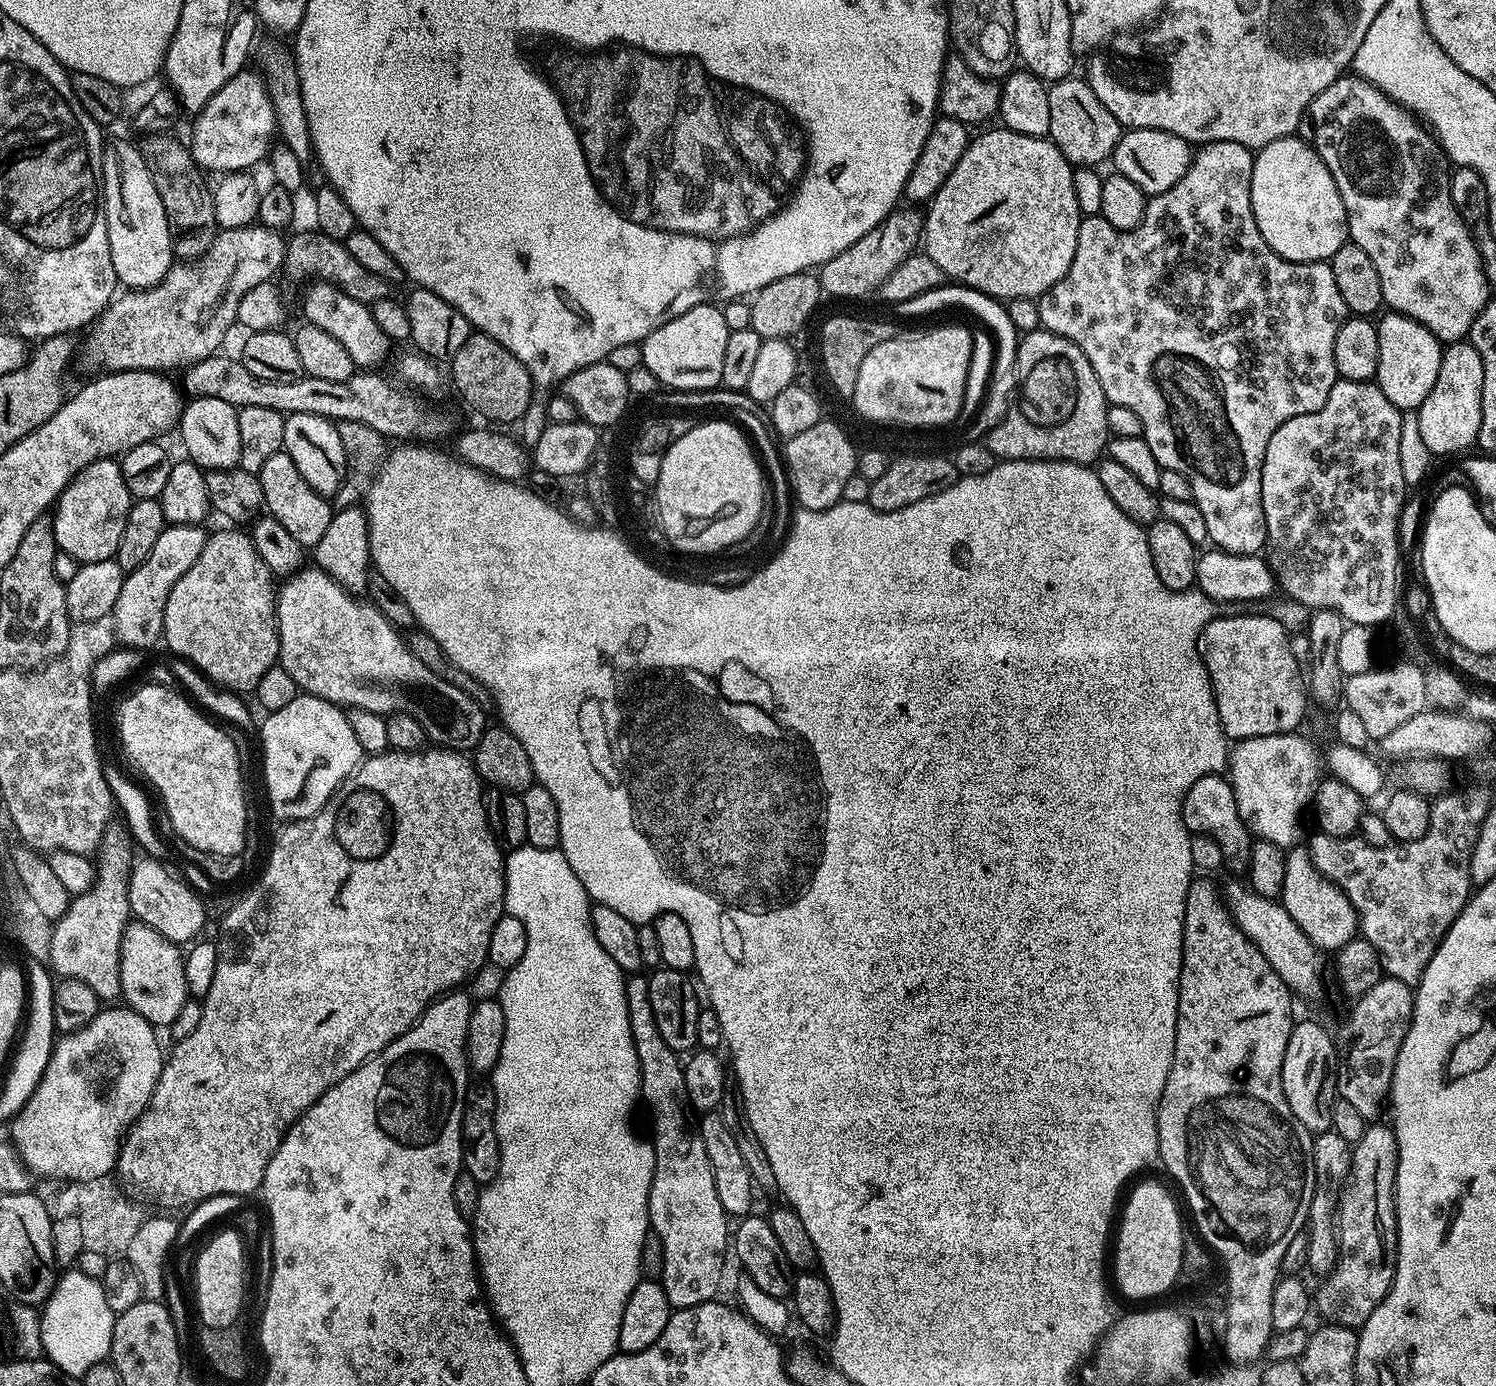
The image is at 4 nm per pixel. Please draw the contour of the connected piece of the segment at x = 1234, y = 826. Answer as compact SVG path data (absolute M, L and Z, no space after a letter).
M1223 775L1203 776L1190 786L1182 806L1182 818L1188 831L1201 836L1209 836L1221 848L1224 864L1232 872L1243 873L1248 866L1254 843L1253 833L1249 832L1244 820L1238 814L1232 785Z

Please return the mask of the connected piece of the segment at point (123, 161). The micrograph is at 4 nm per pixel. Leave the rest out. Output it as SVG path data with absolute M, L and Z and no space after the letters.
M116 140L104 145L100 178L110 238L110 262L114 262L117 281L128 290L152 288L174 263L170 226L166 222L162 198L158 198L158 190L154 187L152 169L136 144Z

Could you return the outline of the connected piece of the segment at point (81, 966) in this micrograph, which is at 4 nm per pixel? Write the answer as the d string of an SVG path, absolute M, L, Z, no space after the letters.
M116 822L109 823L100 839L100 846L94 856L96 878L85 892L73 895L68 901L66 914L55 921L53 940L50 946L50 968L57 977L69 978L86 982L90 990L94 990L96 997L102 1002L112 1002L121 995L120 990L120 947L124 927L130 923L130 909L128 907L128 879L132 876L134 855L132 856L133 841L129 833Z

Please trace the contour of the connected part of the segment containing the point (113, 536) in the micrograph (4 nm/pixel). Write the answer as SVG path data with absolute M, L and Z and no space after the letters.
M115 459L99 460L86 466L68 483L54 505L52 525L57 549L70 554L70 558L81 565L113 559L133 503L134 498L130 490L126 490L122 470Z

